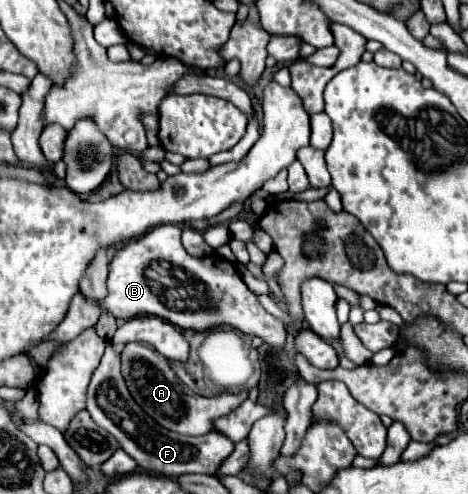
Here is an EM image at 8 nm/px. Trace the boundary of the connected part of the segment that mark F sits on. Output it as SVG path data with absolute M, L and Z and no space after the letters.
M109 344L87 388L87 412L91 414L93 422L105 428L109 434L113 434L119 446L139 464L139 468L143 468L149 474L167 478L179 478L181 474L215 474L221 462L233 452L233 442L229 438L223 438L223 434L215 432L195 438L181 436L165 428L161 432L161 426L155 424L155 420L149 418L141 410L141 406L131 398L119 368L119 354L115 354Z

